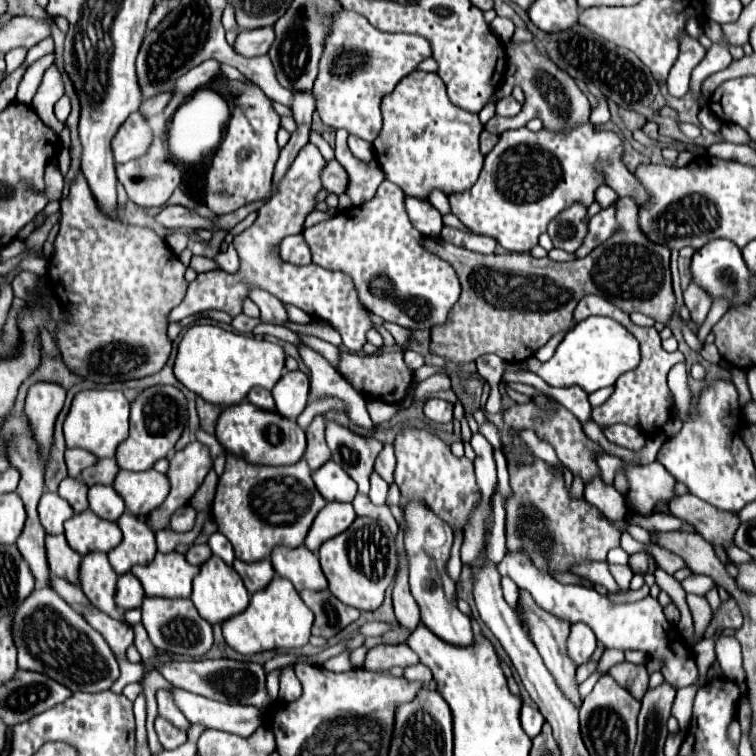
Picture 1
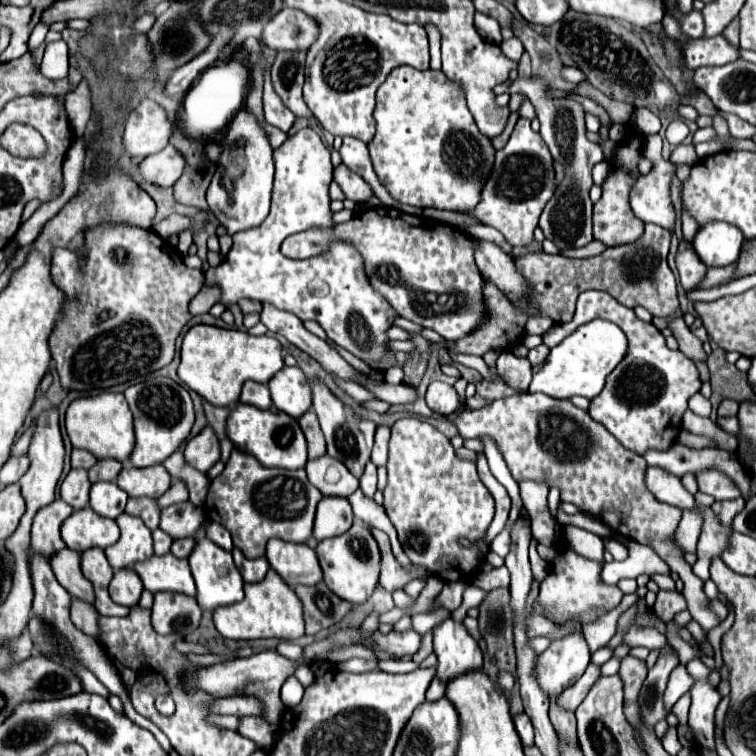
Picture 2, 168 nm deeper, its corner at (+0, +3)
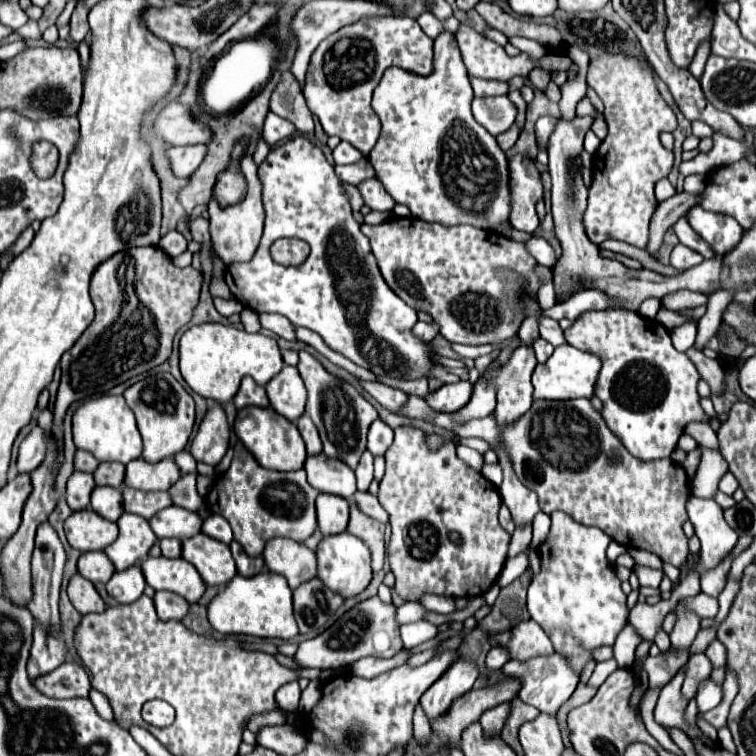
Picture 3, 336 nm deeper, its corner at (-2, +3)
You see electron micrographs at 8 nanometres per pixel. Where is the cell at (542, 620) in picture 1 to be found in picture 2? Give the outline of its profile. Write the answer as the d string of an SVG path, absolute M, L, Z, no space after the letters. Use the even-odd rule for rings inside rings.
M555 697L551 699L553 707L551 707L551 723L553 723L553 729L557 733L557 737L569 745L575 745L577 741L577 729L575 729L575 715L569 711L561 711L557 705L555 705Z

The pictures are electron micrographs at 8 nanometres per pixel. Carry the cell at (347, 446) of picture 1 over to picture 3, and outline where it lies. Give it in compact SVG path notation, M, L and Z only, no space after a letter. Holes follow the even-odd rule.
M305 351L299 353L297 369L299 369L299 373L305 381L305 389L307 389L305 413L313 419L315 427L319 429L325 455L341 459L351 469L355 469L361 453L367 449L369 425L377 419L375 407L361 393L357 393L355 387L351 387L349 383L345 383L345 381L333 377L331 373L327 373L323 369L323 365Z

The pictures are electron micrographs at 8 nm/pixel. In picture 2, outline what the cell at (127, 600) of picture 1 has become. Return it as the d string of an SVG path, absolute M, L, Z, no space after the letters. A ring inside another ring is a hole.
M121 569L113 575L109 583L109 595L115 603L131 607L139 603L143 591L143 583L139 581L139 575L133 569Z

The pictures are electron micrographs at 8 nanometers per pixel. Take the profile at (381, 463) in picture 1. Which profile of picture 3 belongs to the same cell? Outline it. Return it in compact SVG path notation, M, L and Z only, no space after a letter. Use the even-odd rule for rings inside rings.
M375 419L373 425L369 427L367 449L371 451L373 457L379 457L379 455L385 455L385 451L389 449L391 443L393 443L393 429L389 425L385 425L381 419Z

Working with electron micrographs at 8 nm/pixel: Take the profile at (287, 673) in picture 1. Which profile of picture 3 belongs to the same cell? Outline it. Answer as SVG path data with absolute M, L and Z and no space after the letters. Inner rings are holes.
M293 681L293 683L287 683L283 685L277 695L277 705L283 709L283 711L289 711L289 713L295 713L299 709L299 699L301 699L301 689L299 685Z

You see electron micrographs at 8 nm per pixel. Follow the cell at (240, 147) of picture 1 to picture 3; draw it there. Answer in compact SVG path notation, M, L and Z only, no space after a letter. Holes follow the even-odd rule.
M245 155L241 159L241 171L247 179L247 197L237 203L237 205L229 205L229 207L221 207L217 203L217 199L209 201L209 221L211 221L211 243L215 253L221 257L221 261L225 265L235 263L235 261L249 261L259 245L261 233L263 233L263 219L265 219L265 209L263 209L263 201L261 201L261 179L257 177L257 163L253 161L253 157Z

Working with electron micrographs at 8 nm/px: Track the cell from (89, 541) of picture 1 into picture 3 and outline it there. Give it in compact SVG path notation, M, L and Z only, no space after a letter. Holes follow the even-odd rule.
M83 509L67 517L65 535L73 549L85 553L105 549L109 543L113 543L113 539L117 539L119 529L117 523L103 519L93 509Z

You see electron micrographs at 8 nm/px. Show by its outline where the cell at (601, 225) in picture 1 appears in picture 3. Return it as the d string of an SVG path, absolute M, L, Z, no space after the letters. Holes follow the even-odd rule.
M603 55L589 63L587 83L605 103L609 135L593 155L593 185L585 211L585 231L593 243L619 239L645 249L649 219L657 207L653 187L673 167L673 153L659 141L659 133L677 127L675 113L659 95L645 65L625 55Z

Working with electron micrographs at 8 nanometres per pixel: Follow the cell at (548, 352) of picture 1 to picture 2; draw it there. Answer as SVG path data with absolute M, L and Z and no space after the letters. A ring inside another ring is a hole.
M601 291L581 293L575 317L569 323L557 325L555 329L547 331L543 343L547 347L555 347L577 327L593 319L605 319L619 325L627 335L629 345L623 361L607 375L603 391L591 401L589 415L595 421L603 423L625 449L637 455L645 455L649 449L667 451L681 431L681 417L687 411L689 397L701 389L695 363L681 351L671 351L665 345L665 337L653 323L643 323L633 313L633 309L617 303L611 295Z

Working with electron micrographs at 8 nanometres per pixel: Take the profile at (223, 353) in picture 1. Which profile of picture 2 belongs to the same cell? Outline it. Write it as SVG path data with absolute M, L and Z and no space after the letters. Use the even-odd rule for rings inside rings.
M193 325L181 347L179 379L211 405L227 407L239 401L239 393L245 381L267 383L283 367L281 343L269 335L249 335L237 329L219 329L211 325Z

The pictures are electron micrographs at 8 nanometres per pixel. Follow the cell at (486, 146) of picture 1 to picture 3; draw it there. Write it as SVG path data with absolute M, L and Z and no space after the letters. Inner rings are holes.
M513 125L509 131L505 131L501 137L497 137L497 143L499 143L499 147L501 147L503 151L509 151L509 149L515 145L515 141L517 141L519 133L521 133L521 129L519 129L517 125Z

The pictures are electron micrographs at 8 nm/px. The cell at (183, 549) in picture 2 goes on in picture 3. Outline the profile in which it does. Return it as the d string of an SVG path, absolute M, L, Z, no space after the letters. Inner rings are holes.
M161 539L161 553L165 557L181 557L181 541L179 539Z

